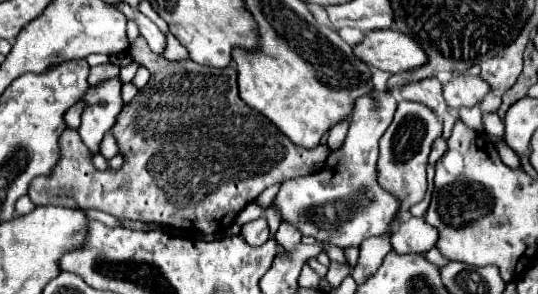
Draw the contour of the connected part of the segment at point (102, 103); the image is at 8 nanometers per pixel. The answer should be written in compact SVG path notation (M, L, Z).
M120 77L106 79L98 85L90 85L86 95L82 95L86 103L82 113L82 123L78 127L80 139L90 151L98 151L98 143L110 131L116 121L116 115L124 107L122 103L122 81Z

